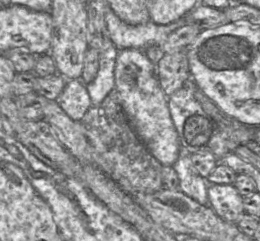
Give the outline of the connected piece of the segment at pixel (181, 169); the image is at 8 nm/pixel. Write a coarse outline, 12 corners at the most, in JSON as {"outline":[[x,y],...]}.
{"outline":[[181,146],[172,165],[180,190],[209,205],[209,182],[193,166]]}

